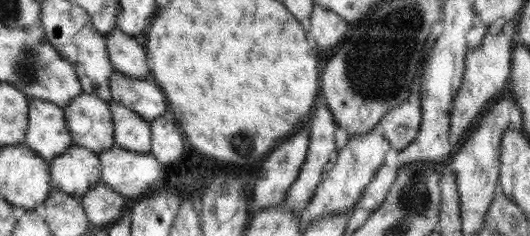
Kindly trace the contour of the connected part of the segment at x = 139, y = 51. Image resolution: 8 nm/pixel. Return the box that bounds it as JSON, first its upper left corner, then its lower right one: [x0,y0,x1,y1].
[106,27,150,80]

